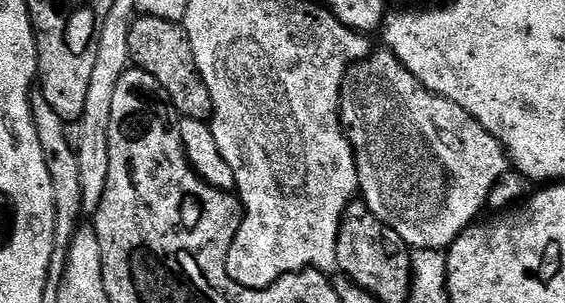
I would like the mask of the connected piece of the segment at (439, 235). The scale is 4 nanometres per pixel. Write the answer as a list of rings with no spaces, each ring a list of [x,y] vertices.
[[[386,48],[376,49],[369,57],[362,58],[347,69],[343,81],[343,99],[339,102],[339,117],[343,119],[343,129],[347,131],[347,138],[351,141],[355,153],[355,163],[359,173],[359,194],[362,201],[366,202],[373,216],[377,216],[377,220],[393,228],[393,232],[397,232],[397,236],[401,236],[401,240],[405,240],[405,244],[415,250],[446,251],[452,246],[457,236],[461,236],[461,232],[480,217],[478,214],[485,210],[487,198],[493,192],[497,180],[501,180],[501,176],[509,170],[507,149],[476,118],[469,116],[469,112],[465,112],[465,108],[461,108],[453,100],[443,98],[440,94],[425,88],[425,84],[421,84],[417,76],[413,76],[413,72],[409,72],[409,68],[405,68],[405,64],[397,60],[394,52]]]

